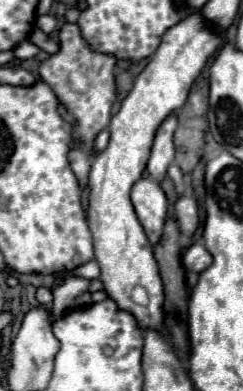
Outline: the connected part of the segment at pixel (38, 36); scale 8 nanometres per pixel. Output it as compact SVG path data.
M39 28L33 30L33 34L29 36L29 42L33 42L35 46L39 46L41 50L45 50L47 54L55 54L55 52L59 50L59 44L53 42L53 40L51 40L43 30L39 30Z

